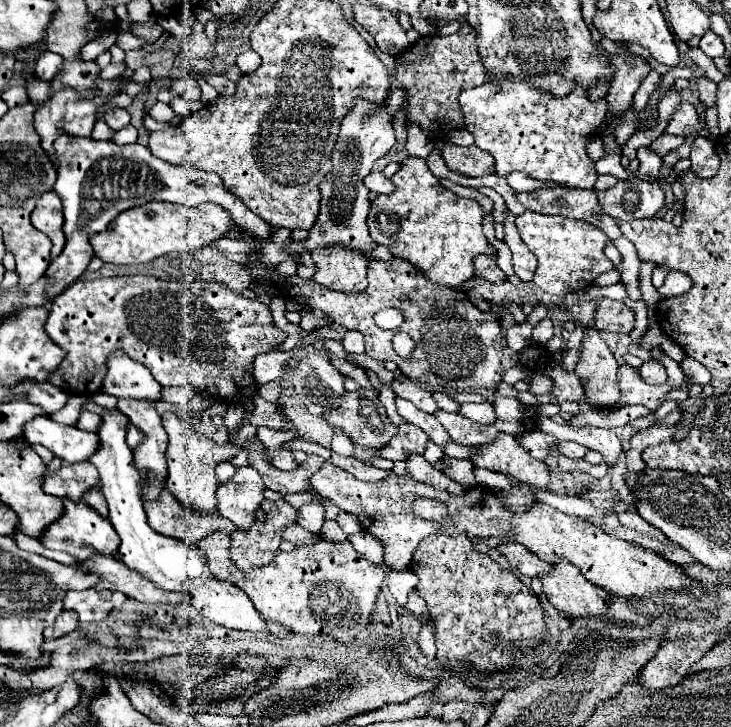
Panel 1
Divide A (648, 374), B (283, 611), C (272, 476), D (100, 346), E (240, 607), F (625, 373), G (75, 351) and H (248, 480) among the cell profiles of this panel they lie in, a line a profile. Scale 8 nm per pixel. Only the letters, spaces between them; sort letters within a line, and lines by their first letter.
A
B
C
D G
E
F
H

